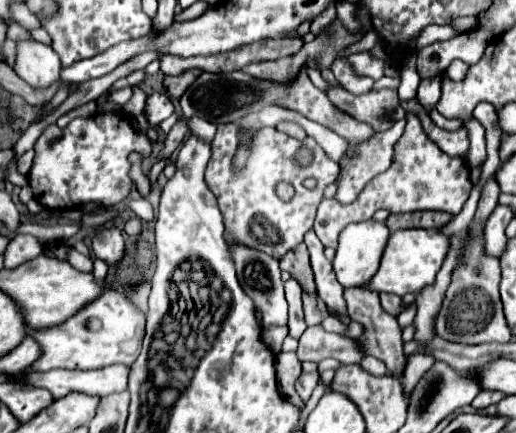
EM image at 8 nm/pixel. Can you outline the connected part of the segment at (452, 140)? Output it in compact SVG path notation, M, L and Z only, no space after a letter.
M410 100L410 102L402 102L402 108L404 110L412 110L412 112L418 112L420 118L422 118L422 126L426 130L426 134L430 136L430 140L434 140L442 152L446 152L448 156L460 156L468 150L468 134L466 134L466 128L460 128L458 132L448 132L448 130L442 130L438 128L430 116L422 110L422 106L416 102L416 100Z

